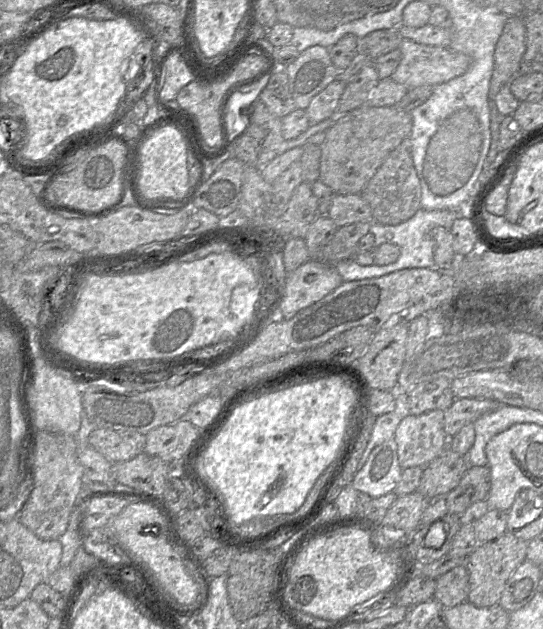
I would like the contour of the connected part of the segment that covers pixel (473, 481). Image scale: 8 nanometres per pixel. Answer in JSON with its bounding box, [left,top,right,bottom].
[446,467,489,517]

